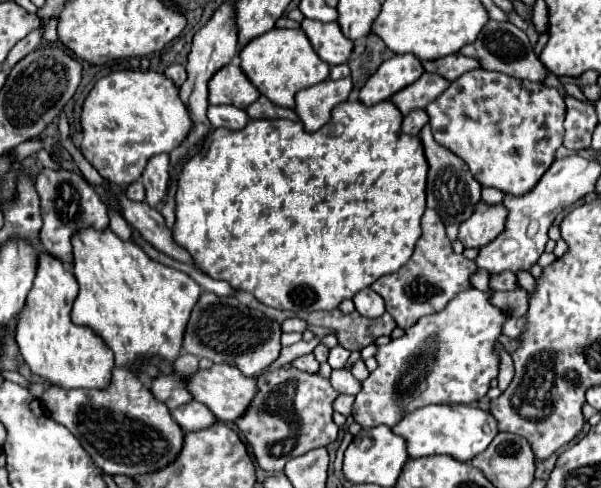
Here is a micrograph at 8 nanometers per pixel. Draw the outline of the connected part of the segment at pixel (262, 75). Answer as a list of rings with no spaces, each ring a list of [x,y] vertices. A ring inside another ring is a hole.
[[[274,27],[272,31],[252,39],[252,43],[248,43],[238,53],[238,57],[240,57],[240,69],[260,91],[260,95],[268,97],[272,103],[280,107],[294,107],[294,93],[328,79],[330,71],[330,65],[316,55],[302,29]]]

